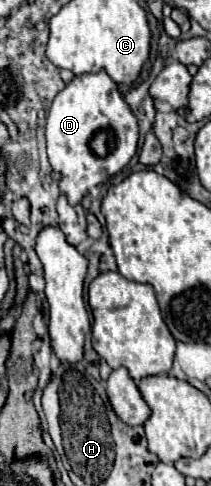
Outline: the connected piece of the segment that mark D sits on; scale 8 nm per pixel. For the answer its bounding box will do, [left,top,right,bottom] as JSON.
[45,71,139,205]

